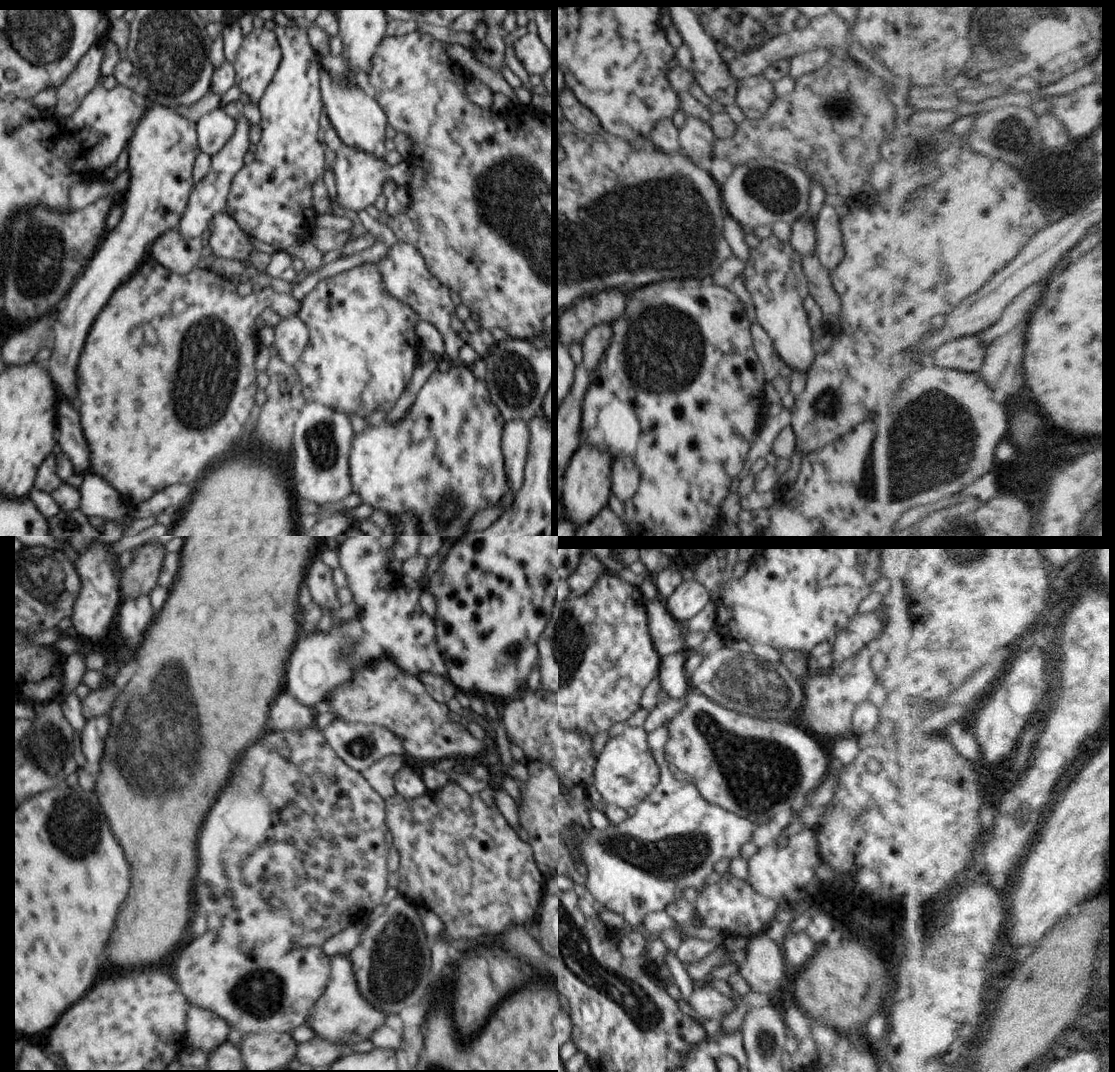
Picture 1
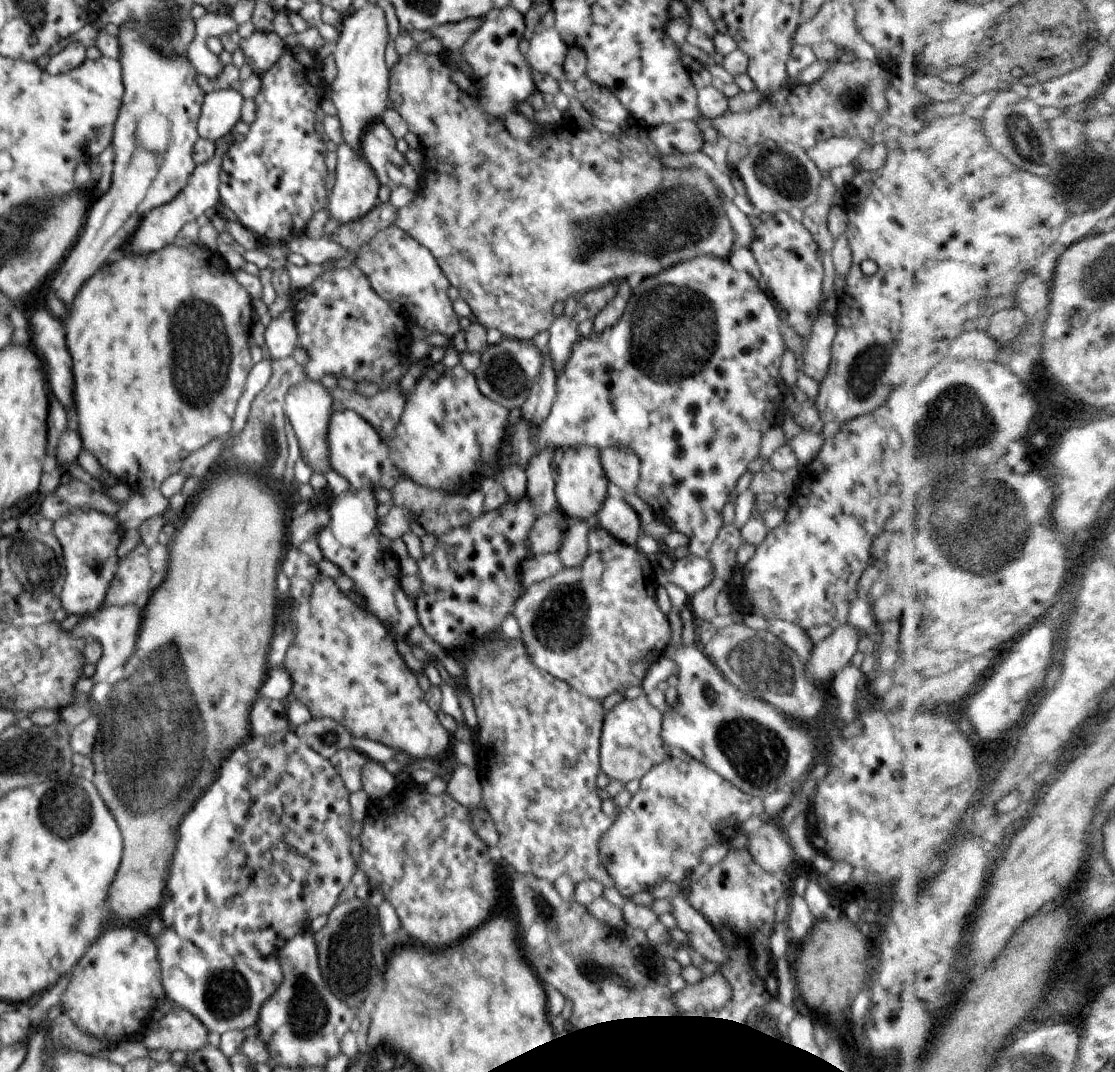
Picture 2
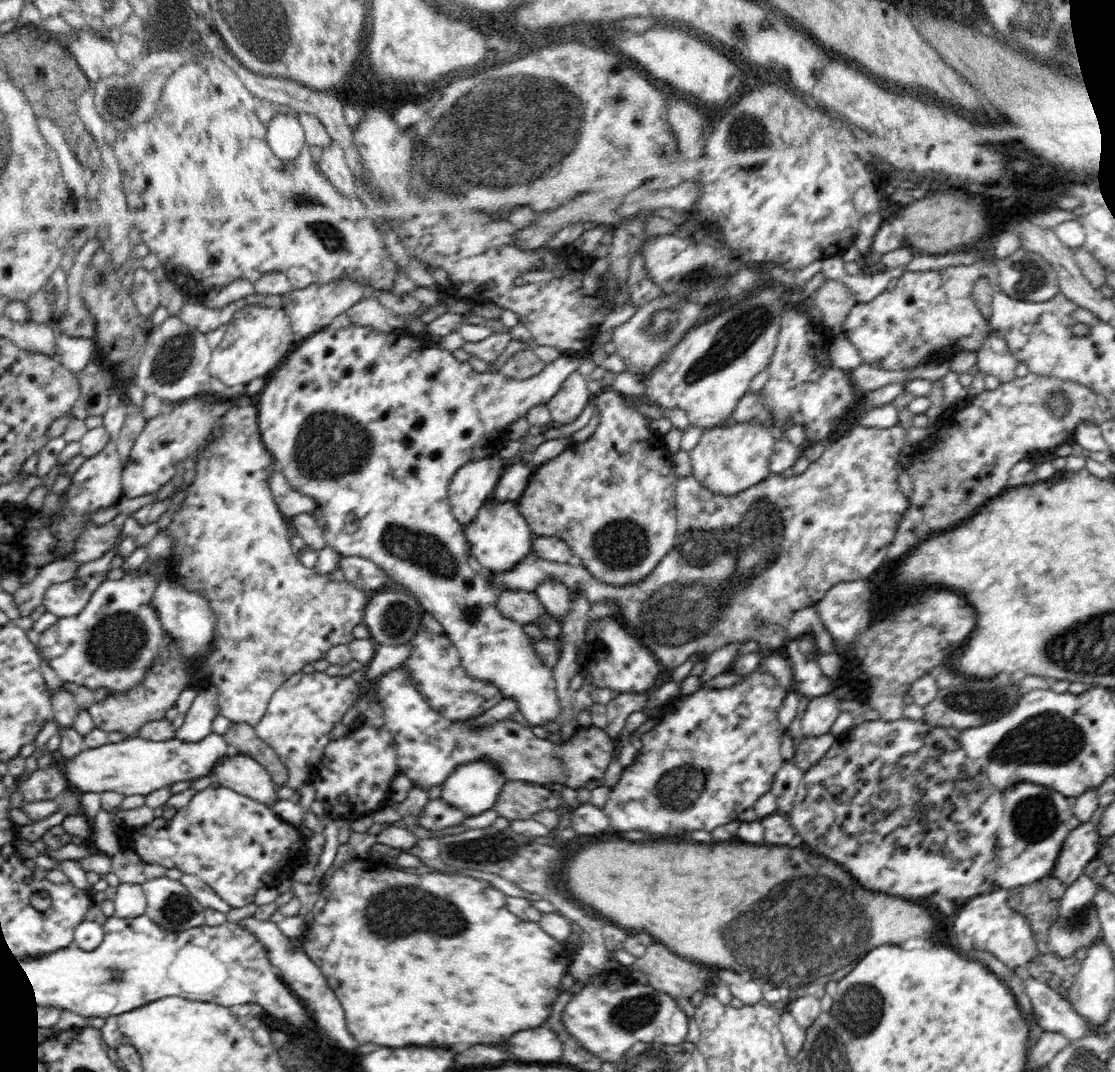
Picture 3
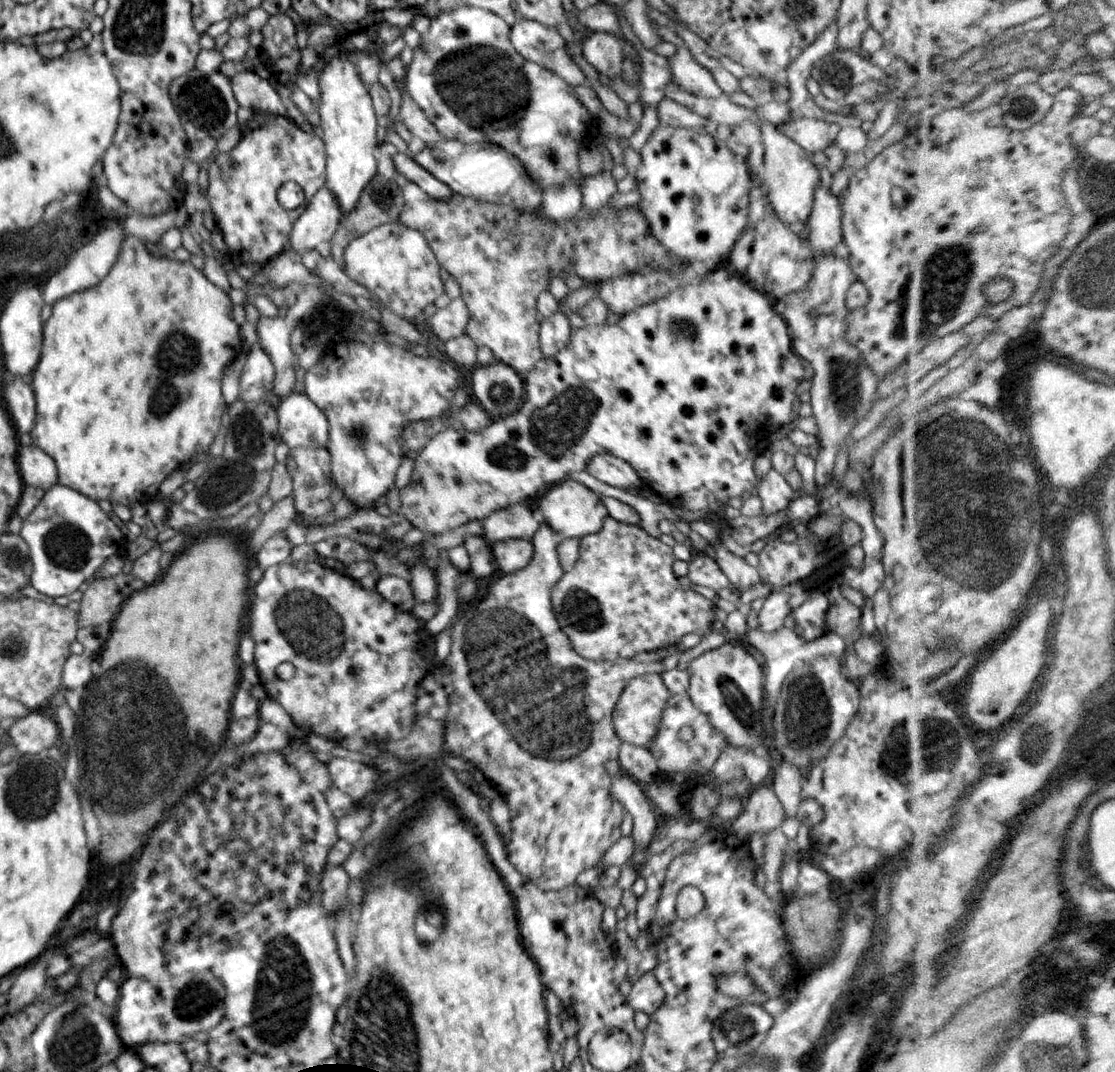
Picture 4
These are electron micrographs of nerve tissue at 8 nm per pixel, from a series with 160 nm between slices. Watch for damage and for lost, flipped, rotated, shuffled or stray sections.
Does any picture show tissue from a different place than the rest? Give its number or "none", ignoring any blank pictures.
none

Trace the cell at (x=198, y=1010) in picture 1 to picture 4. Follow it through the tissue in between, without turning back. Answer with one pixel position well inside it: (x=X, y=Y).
(x=168, y=1057)

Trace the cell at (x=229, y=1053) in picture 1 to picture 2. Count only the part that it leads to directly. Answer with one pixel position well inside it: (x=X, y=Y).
(x=213, y=1063)

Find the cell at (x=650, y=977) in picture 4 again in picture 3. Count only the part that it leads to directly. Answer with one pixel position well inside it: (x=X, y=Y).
(x=994, y=357)

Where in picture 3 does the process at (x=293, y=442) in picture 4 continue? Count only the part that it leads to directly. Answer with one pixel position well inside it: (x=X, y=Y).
(x=471, y=787)

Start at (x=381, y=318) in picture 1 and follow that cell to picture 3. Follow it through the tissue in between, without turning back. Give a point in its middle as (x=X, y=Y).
(x=352, y=780)

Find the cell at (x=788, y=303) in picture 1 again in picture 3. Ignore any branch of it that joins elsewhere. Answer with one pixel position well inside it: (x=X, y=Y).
(x=257, y=339)

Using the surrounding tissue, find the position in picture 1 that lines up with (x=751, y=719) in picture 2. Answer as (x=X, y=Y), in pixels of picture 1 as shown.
(x=739, y=737)

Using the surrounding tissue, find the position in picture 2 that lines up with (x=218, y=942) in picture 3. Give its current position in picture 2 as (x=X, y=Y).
(x=170, y=159)

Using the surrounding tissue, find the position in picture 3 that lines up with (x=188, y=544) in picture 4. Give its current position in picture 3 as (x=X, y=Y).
(x=609, y=909)

